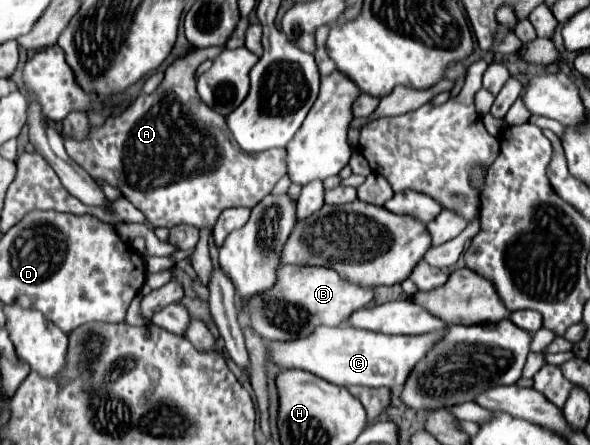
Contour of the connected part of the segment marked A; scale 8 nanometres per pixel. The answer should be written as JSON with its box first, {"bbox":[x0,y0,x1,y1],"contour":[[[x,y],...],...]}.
{"bbox":[64,46,286,230],"contour":[[[222,46],[192,48],[166,68],[162,84],[152,94],[140,94],[122,114],[108,118],[100,128],[92,128],[90,138],[82,142],[64,140],[66,152],[76,164],[80,164],[92,178],[116,186],[152,226],[172,228],[176,224],[190,224],[212,230],[222,210],[232,206],[256,206],[286,174],[286,148],[272,148],[260,154],[242,152],[228,130],[226,118],[200,100],[196,92],[196,68],[204,60],[214,60],[222,50]]]}

